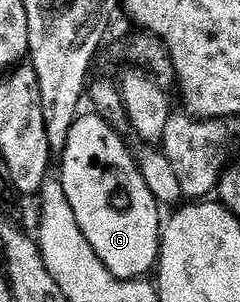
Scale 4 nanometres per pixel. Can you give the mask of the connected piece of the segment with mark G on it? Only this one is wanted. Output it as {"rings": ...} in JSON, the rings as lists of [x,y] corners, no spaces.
{"rings":[[[98,115],[77,116],[66,142],[66,150],[62,153],[61,160],[64,161],[60,164],[58,179],[66,190],[66,198],[70,198],[70,210],[74,210],[74,218],[78,218],[82,234],[86,234],[86,242],[94,246],[94,254],[102,258],[110,274],[123,280],[138,280],[147,277],[148,271],[151,268],[153,271],[160,259],[162,206],[154,198],[154,194],[150,194],[150,186],[146,186],[140,169],[136,167],[133,149],[124,145],[124,139],[121,133]]]}

